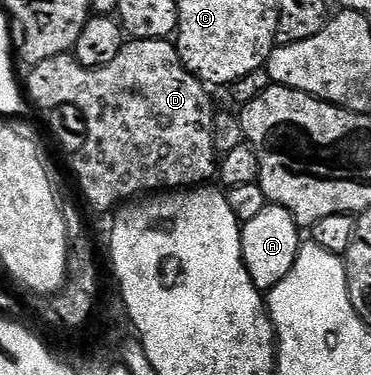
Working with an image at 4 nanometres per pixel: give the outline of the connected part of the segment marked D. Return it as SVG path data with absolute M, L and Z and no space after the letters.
M130 40L111 63L98 69L83 67L76 57L66 55L43 59L43 63L32 66L28 73L33 85L61 85L60 100L74 105L87 123L87 143L72 158L73 173L81 184L82 195L95 208L116 210L122 203L142 195L201 187L212 182L209 181L212 177L214 180L219 154L213 138L215 108L209 98L210 90L204 81L187 71L172 40Z

